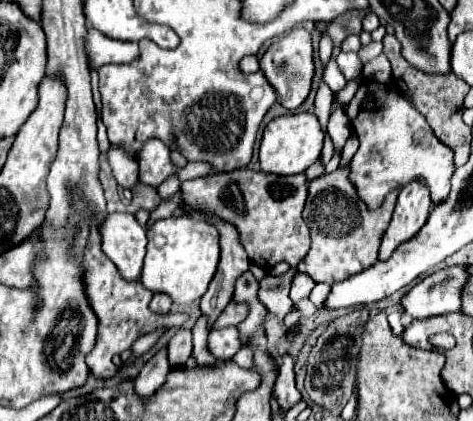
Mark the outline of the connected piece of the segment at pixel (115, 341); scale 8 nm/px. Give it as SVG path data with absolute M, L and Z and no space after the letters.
M93 225L87 247L83 251L83 281L87 283L87 295L91 299L91 307L95 307L95 315L99 315L99 333L97 333L97 345L91 351L91 355L87 355L87 365L91 369L91 373L95 377L113 377L117 367L113 365L113 355L119 355L123 351L127 351L131 347L131 343L155 329L163 329L163 327L185 327L185 319L187 315L155 315L149 311L149 301L153 297L151 291L147 291L145 287L133 287L133 283L127 283L121 273L117 271L115 263L111 263L107 259L101 249L99 249L99 233L97 233L97 225Z

